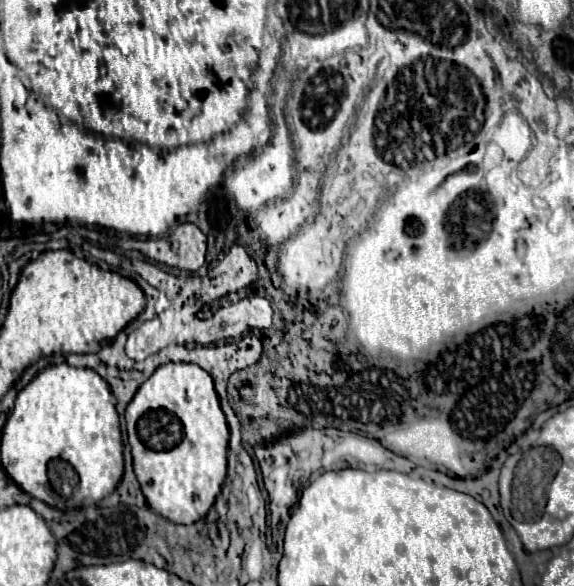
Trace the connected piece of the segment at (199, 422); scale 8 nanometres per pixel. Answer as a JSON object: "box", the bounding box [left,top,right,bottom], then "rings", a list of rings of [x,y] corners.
{"box":[125,364,229,524],"rings":[[[163,364],[125,410],[133,468],[147,504],[177,524],[195,524],[213,506],[227,478],[229,426],[211,376],[197,364]]]}

